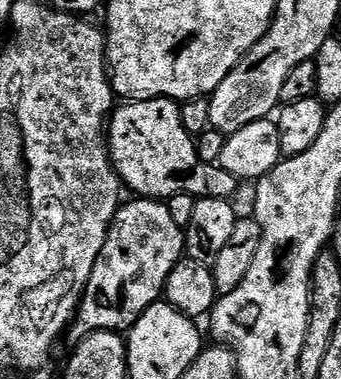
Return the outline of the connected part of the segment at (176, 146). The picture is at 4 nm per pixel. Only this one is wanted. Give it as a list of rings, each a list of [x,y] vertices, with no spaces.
[[[158,97],[157,99],[149,99],[148,101],[129,101],[119,106],[112,112],[109,118],[109,124],[105,130],[105,140],[107,143],[108,150],[111,154],[111,163],[115,166],[116,173],[119,174],[120,182],[124,186],[127,185],[132,189],[134,196],[139,199],[169,199],[173,195],[177,195],[178,193],[187,193],[189,196],[193,198],[201,198],[208,197],[209,199],[221,199],[222,201],[234,198],[234,193],[241,188],[241,182],[238,177],[234,177],[233,175],[229,175],[229,171],[225,171],[221,168],[218,163],[213,165],[207,165],[203,161],[199,159],[199,150],[197,148],[196,138],[193,136],[191,132],[187,130],[185,127],[185,123],[183,122],[183,115],[180,109],[180,106],[176,104],[176,102],[172,101],[169,97]]]

